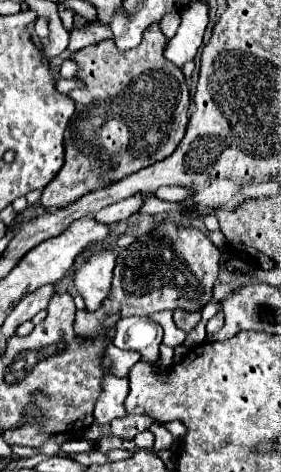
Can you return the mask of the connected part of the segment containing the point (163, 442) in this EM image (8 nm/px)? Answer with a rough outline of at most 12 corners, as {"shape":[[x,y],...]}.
{"shape":[[154,422],[149,430],[154,434],[153,448],[170,449],[172,434],[164,424]]}

